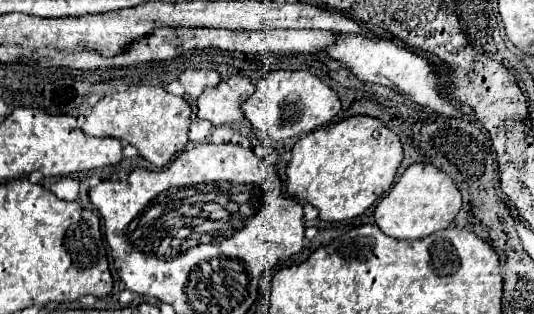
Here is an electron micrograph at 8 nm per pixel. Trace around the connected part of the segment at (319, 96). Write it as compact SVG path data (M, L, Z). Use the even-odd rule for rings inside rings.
M274 70L256 82L254 94L242 102L246 120L272 140L286 140L308 134L340 112L340 100L320 78L304 70Z

